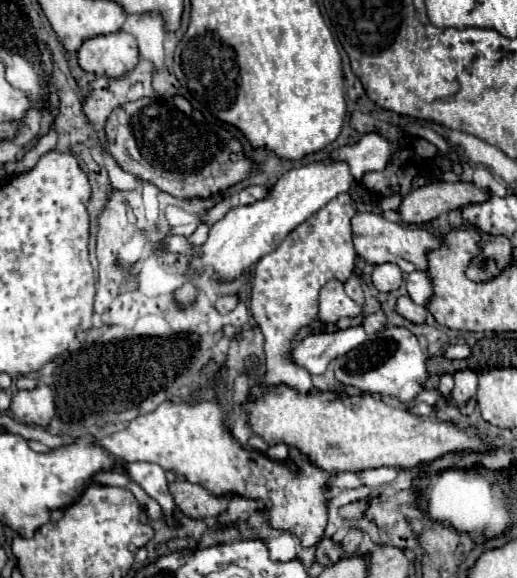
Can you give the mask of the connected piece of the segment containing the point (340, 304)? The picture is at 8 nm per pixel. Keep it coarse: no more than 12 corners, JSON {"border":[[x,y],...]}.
{"border":[[332,278],[320,290],[316,320],[336,324],[362,308]]}

